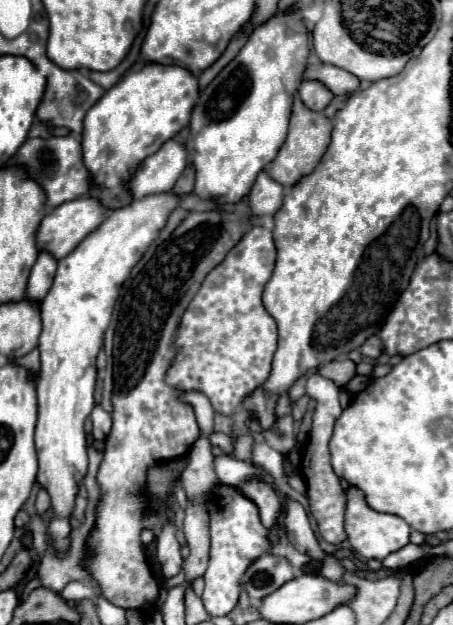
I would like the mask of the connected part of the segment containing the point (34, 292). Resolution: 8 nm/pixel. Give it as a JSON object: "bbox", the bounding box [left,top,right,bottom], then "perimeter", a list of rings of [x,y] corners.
{"bbox":[26,252,58,302],"perimeter":[[[40,252],[40,256],[32,268],[30,280],[28,280],[28,290],[26,290],[28,298],[40,302],[46,296],[46,292],[52,286],[52,278],[56,274],[56,264],[58,264],[58,260],[52,258],[52,254]]]}

